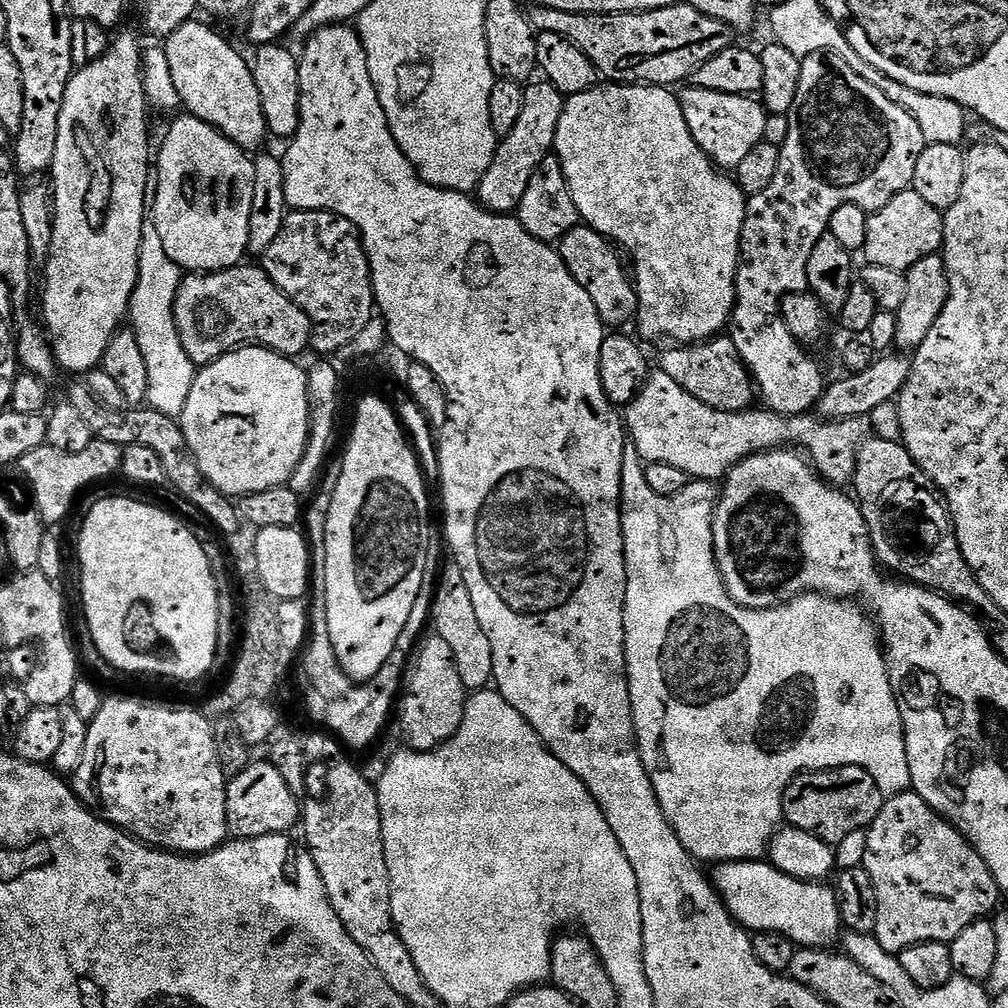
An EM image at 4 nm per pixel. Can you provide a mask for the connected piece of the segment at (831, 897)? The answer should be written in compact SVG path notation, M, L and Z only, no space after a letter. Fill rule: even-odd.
M763 859L717 864L713 872L716 873L711 873L710 879L741 928L753 933L777 932L801 948L831 949L835 945L832 943L841 939L842 925L836 894L831 887L782 874L782 870Z

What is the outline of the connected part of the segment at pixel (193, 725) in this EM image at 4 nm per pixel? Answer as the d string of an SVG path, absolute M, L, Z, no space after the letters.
M116 696L105 699L102 710L98 710L95 718L88 721L86 734L86 750L82 757L82 766L78 766L75 776L71 777L70 787L84 807L96 813L100 819L113 824L121 832L148 845L149 848L158 848L165 852L175 852L186 856L201 856L213 852L229 839L228 823L226 822L226 790L228 789L226 777L222 766L218 762L218 750L214 746L214 724L205 718L203 711L192 708L163 708L160 704L143 704L140 700L123 700Z

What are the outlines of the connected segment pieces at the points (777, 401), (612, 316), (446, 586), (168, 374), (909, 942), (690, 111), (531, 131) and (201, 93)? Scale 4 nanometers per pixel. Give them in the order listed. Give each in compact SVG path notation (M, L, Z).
M815 52L801 59L802 78L798 78L798 98L786 117L788 133L780 144L778 174L762 194L748 197L746 222L740 231L740 261L736 271L736 305L730 321L730 335L742 362L748 367L755 391L765 409L780 416L802 416L811 413L826 387L820 364L795 340L780 313L780 301L791 292L808 291L806 266L810 250L828 231L830 214L838 206L853 204L865 210L886 206L890 198L909 191L914 166L926 147L918 122L902 106L890 102L878 86L858 78L846 62L833 52Z
M577 226L570 230L558 241L558 251L566 270L574 274L578 286L590 294L594 301L594 310L598 310L600 321L612 330L620 330L623 324L628 324L637 319L638 305L636 303L635 283L624 273L620 260L616 257L617 249L599 232L587 226Z
M454 562L445 563L439 569L436 592L432 595L430 624L431 627L436 627L433 628L435 635L442 637L445 642L450 642L454 666L458 666L464 689L469 693L487 689L493 683L494 650L490 650L490 638L486 638L486 630L482 630L482 622L478 622L478 614L466 586L466 578L462 578L462 566Z
M151 218L145 219L142 226L138 278L130 309L130 331L138 338L138 346L142 346L142 354L145 355L146 366L149 367L150 390L147 407L177 418L186 406L186 398L190 398L190 390L194 386L198 371L197 361L192 360L184 349L180 329L174 322L174 302L181 279L182 270L173 262L170 254L166 254L166 246L162 246L158 226L154 226Z
M909 790L887 797L878 818L874 818L866 831L868 841L862 867L870 874L870 882L874 882L874 894L878 894L878 922L874 935L882 950L898 954L918 942L951 944L970 922L991 917L997 911L996 903L1001 903L1002 897L988 864L982 862L972 843L917 792Z
M684 86L678 92L682 114L694 142L721 170L734 170L749 150L754 150L764 139L768 128L769 113L759 99L738 94L722 94L718 90L706 90Z
M529 83L525 87L518 123L514 130L510 130L510 134L503 136L497 143L490 170L482 174L482 182L476 187L475 199L487 212L496 212L500 216L515 213L526 194L526 186L530 186L530 178L534 178L534 170L538 170L542 161L555 149L558 118L562 118L566 97L552 84L536 83Z
M196 23L183 24L162 44L183 111L214 126L238 147L253 150L269 135L269 130L249 61L245 57L243 60L239 50L231 48L214 29Z

